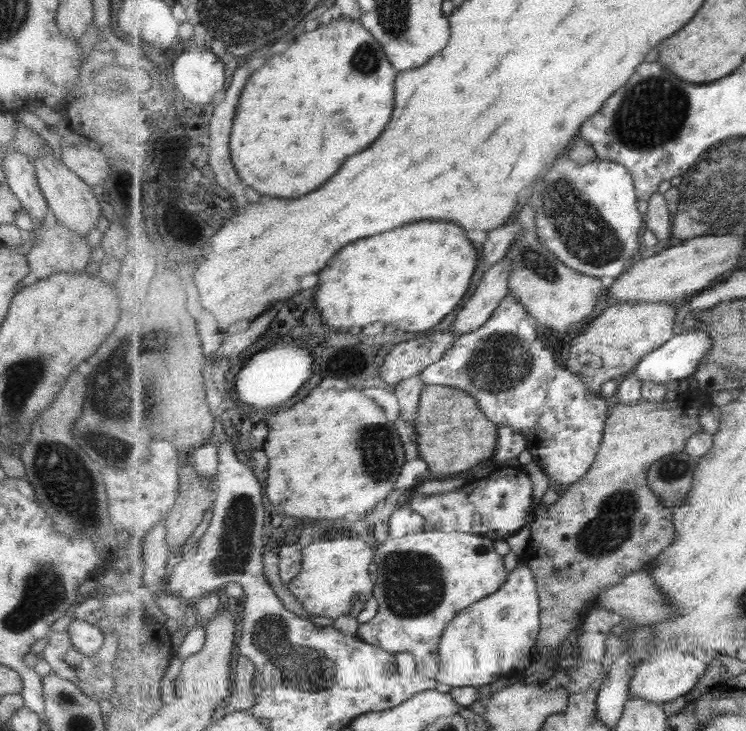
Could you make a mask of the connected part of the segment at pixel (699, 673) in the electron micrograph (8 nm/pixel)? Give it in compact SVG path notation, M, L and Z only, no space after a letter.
M662 650L649 655L637 668L635 668L634 678L630 684L633 697L641 697L645 700L652 700L660 705L665 701L675 700L675 698L691 692L695 684L705 676L707 665L703 660L693 656L692 653L681 652L679 650Z

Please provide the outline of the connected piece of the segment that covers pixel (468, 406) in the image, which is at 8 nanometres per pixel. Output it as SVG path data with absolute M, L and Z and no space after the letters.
M425 385L420 396L421 416L417 422L417 434L419 434L419 446L421 446L421 456L423 460L429 464L429 468L433 472L437 472L434 478L447 478L456 476L458 473L465 472L481 464L483 460L489 460L491 456L495 456L497 450L497 426L495 422L491 422L477 404L478 400L471 396L471 393L463 389L446 387L441 385Z

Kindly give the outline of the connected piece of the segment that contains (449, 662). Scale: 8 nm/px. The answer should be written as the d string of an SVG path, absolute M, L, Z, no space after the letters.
M518 564L510 572L507 582L495 594L471 605L457 615L442 636L440 652L440 671L435 679L439 683L454 686L500 686L519 679L536 662L536 646L541 634L540 597L534 572L525 564Z

